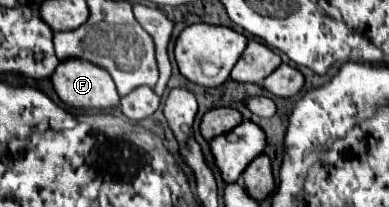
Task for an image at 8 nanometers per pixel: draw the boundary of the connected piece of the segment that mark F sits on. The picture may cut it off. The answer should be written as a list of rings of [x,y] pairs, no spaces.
[[[71,59],[61,63],[51,81],[55,93],[67,107],[95,111],[119,107],[119,95],[107,71],[87,61]]]

